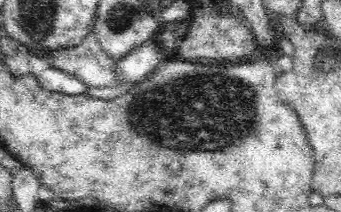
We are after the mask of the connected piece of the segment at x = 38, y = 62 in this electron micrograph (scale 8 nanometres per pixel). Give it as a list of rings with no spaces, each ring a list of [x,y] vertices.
[[[31,56],[29,71],[37,75],[41,85],[45,85],[45,88],[50,91],[57,91],[66,95],[88,95],[91,88],[80,78],[71,77],[65,71],[50,66],[42,57]]]

